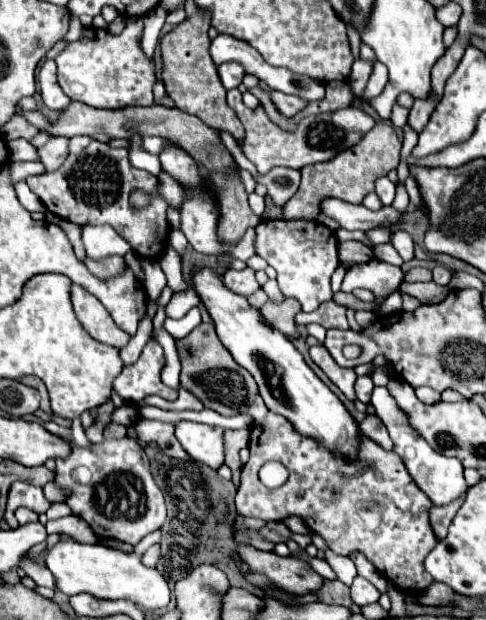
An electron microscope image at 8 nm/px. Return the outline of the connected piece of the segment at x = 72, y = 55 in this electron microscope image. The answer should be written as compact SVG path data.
M140 17L126 21L120 35L112 35L106 29L86 27L80 41L68 43L68 47L56 57L58 85L72 101L82 101L92 107L122 109L128 105L152 105L156 63L148 59L142 49L144 23Z

